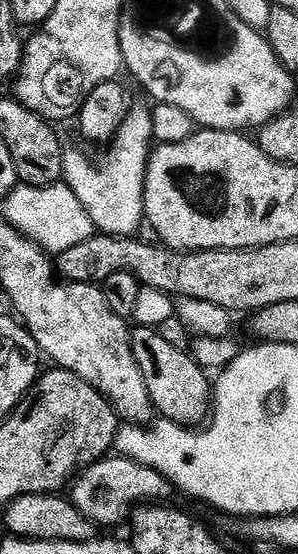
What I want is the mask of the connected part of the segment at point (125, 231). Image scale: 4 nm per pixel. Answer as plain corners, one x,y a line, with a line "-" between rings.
132,104
114,137
104,148
108,149
100,161
94,161
89,154
79,149
64,148
63,181
71,188
73,195
81,199
81,207
85,207
89,219
93,219
100,234
134,238
138,229
144,228
143,192
154,141
151,109

